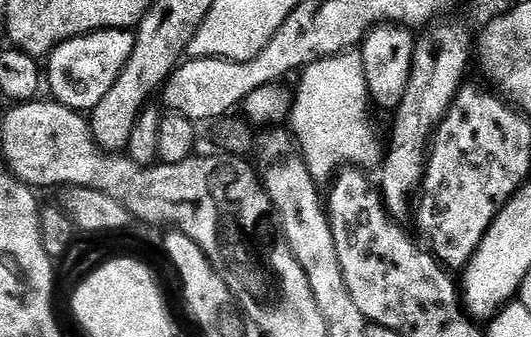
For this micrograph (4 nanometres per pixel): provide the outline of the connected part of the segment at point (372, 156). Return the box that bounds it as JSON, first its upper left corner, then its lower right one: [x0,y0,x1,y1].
[295,53,383,180]

